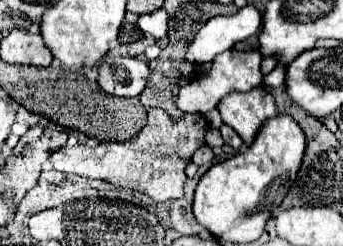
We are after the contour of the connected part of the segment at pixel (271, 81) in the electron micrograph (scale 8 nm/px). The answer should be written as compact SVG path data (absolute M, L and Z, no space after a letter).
M276 65L276 69L274 69L272 73L264 75L262 85L268 87L268 89L276 89L276 87L284 85L284 67L286 67L286 65Z

